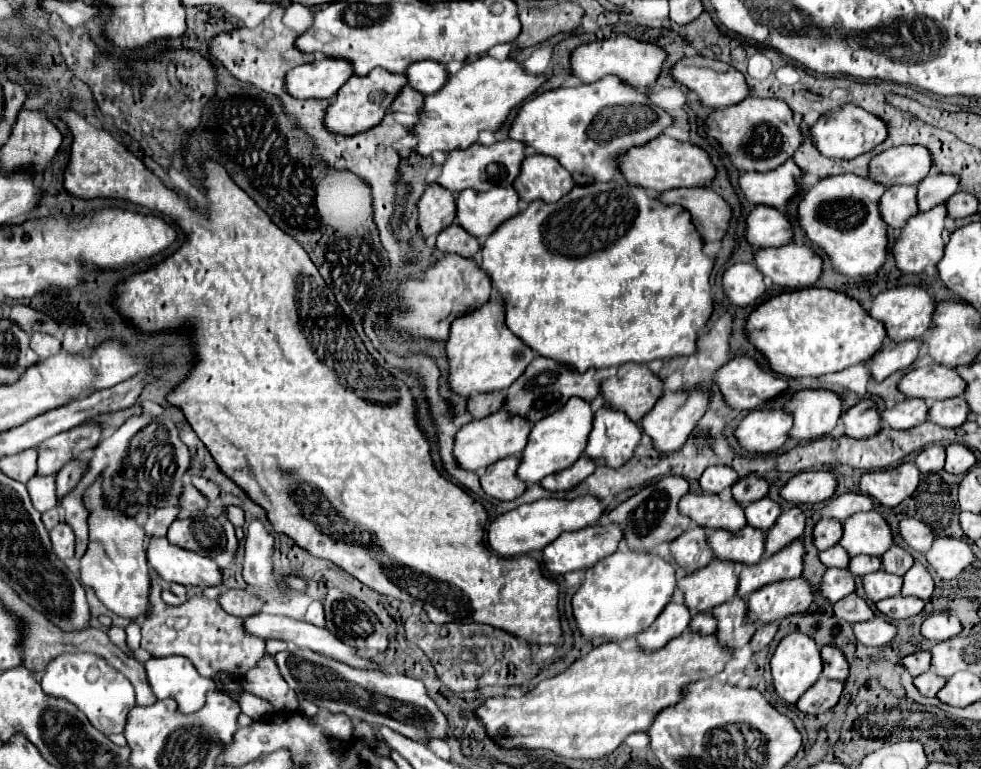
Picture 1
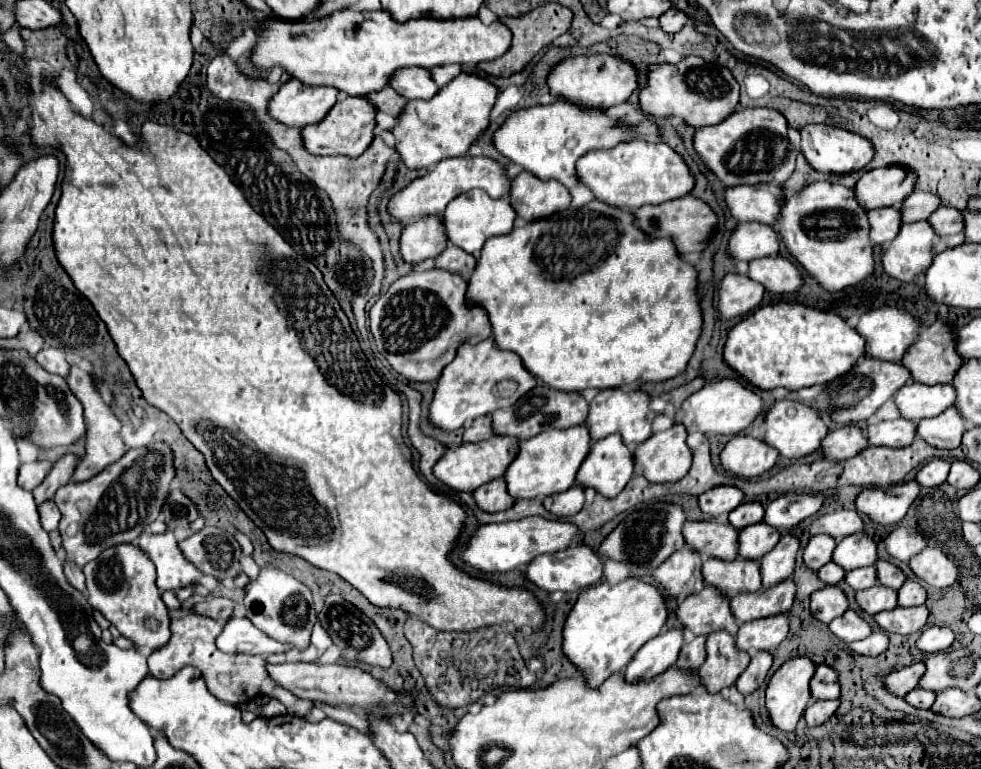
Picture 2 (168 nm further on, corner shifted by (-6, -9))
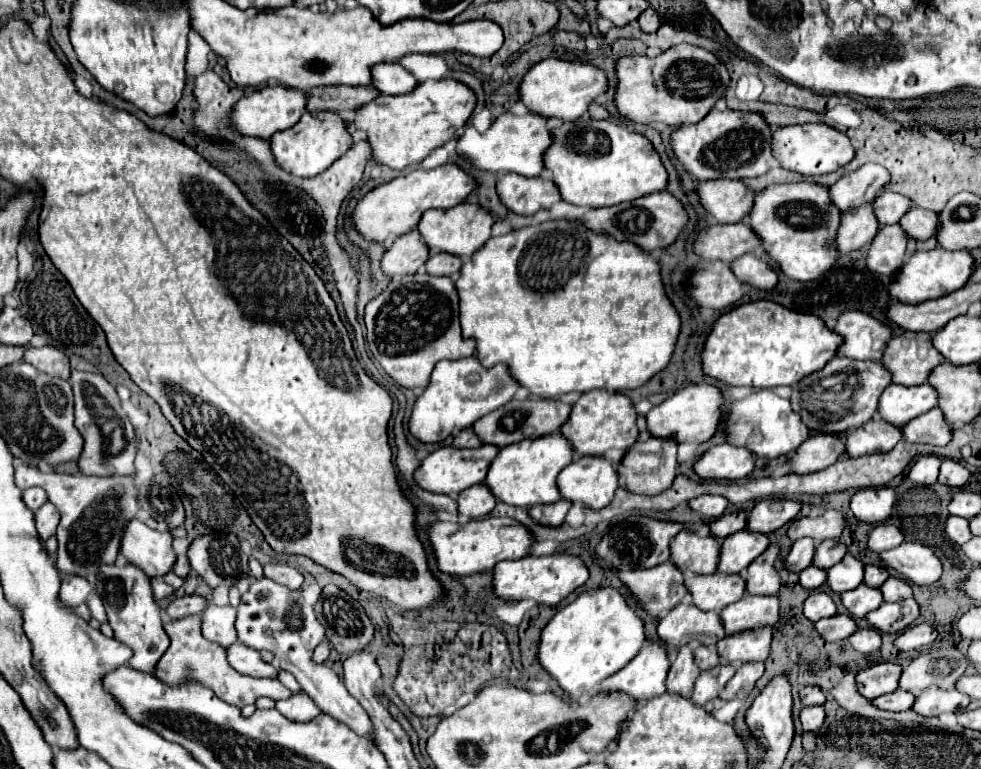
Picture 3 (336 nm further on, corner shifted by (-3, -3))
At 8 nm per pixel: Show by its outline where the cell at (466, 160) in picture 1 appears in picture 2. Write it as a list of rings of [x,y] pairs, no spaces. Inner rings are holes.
[[[485,156],[447,158],[447,160],[441,160],[437,166],[433,166],[425,176],[415,178],[401,192],[397,192],[389,200],[387,212],[399,222],[411,222],[417,216],[439,216],[439,212],[443,212],[447,202],[451,202],[455,196],[459,196],[463,192],[469,192],[473,188],[481,188],[491,198],[501,198],[501,196],[509,194],[509,184],[511,182],[507,180],[505,170],[491,158],[485,158]]]

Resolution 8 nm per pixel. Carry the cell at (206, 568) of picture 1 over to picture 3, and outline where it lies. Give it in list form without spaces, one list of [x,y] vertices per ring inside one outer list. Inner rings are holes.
[[[140,520],[126,524],[120,552],[128,562],[140,566],[150,578],[168,574],[176,564],[176,552],[170,544],[170,532],[148,528]]]

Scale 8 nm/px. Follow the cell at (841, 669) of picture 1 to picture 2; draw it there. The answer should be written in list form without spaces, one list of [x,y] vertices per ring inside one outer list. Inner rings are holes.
[[[817,666],[811,678],[811,698],[813,700],[837,700],[839,698],[839,682],[837,672],[831,666]]]

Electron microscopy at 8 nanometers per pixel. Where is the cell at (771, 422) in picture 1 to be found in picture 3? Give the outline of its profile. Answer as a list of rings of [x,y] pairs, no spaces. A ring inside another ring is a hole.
[[[724,442],[706,450],[694,470],[706,480],[742,480],[752,474],[754,464],[756,456],[750,450]]]

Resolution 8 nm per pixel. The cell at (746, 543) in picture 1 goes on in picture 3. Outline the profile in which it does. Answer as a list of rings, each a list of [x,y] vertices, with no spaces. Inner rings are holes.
[[[684,574],[684,584],[692,594],[692,604],[712,612],[720,612],[746,592],[742,574]]]

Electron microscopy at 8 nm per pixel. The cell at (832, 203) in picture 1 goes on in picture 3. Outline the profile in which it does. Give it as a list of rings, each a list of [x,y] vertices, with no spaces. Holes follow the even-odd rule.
[[[814,182],[772,184],[756,194],[754,208],[746,222],[760,234],[762,248],[776,260],[782,272],[794,280],[816,280],[824,276],[840,258],[834,238],[842,212],[828,198],[828,186]]]

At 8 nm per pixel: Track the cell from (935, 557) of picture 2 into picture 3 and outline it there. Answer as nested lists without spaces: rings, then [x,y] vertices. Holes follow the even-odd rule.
[[[902,542],[898,548],[882,552],[880,558],[906,580],[930,586],[942,576],[942,562],[932,548],[918,542]]]

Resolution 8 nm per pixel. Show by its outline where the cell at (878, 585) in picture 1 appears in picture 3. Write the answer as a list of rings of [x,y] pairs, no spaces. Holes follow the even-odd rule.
[[[860,584],[858,588],[844,592],[842,602],[844,602],[844,606],[848,608],[848,612],[852,616],[864,618],[868,612],[876,610],[884,602],[884,598],[882,598],[878,588],[870,588],[870,586]]]

